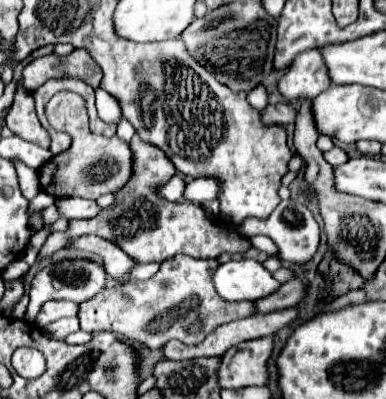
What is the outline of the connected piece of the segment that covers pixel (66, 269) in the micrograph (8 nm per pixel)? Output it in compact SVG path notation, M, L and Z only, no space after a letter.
M64 260L54 266L42 268L36 278L32 280L32 290L30 290L30 304L26 308L24 320L34 322L38 316L38 310L48 302L48 300L74 300L74 302L84 302L92 296L96 296L106 284L106 272L102 266L86 262L86 260Z

